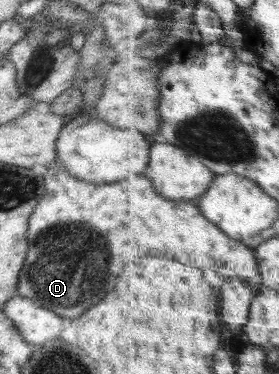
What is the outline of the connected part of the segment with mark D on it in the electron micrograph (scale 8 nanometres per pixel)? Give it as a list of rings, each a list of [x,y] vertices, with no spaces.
[[[57,161],[58,166],[48,169],[43,175],[46,193],[40,205],[34,207],[28,220],[28,251],[19,275],[17,294],[44,305],[46,309],[61,317],[80,317],[88,307],[96,305],[112,291],[124,261],[130,257],[148,257],[160,253],[160,257],[174,257],[186,265],[196,265],[200,269],[214,269],[218,275],[229,279],[244,278],[261,294],[263,274],[255,250],[242,241],[230,237],[219,225],[210,221],[196,201],[171,200],[156,190],[155,181],[146,175],[122,179],[110,185],[86,183],[74,177]]]

